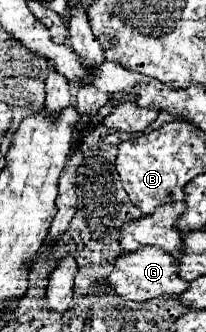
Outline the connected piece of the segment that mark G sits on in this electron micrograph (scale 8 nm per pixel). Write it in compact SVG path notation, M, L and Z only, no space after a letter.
M146 247L146 249L134 251L134 253L126 253L124 257L120 257L116 261L116 267L110 275L110 289L130 301L150 301L150 299L158 299L162 295L178 297L180 293L184 293L184 289L188 289L188 283L184 279L180 279L176 261L178 259L174 255L166 253L160 247Z

